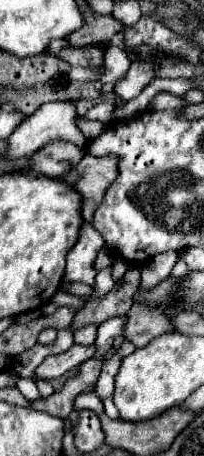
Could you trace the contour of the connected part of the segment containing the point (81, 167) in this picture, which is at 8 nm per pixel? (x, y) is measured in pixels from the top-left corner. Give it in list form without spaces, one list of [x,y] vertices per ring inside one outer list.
[[[89,153],[65,175],[59,179],[67,185],[73,185],[77,193],[83,197],[81,215],[85,221],[91,223],[91,217],[99,201],[103,199],[105,189],[115,181],[119,175],[117,159],[115,157],[91,157]]]

